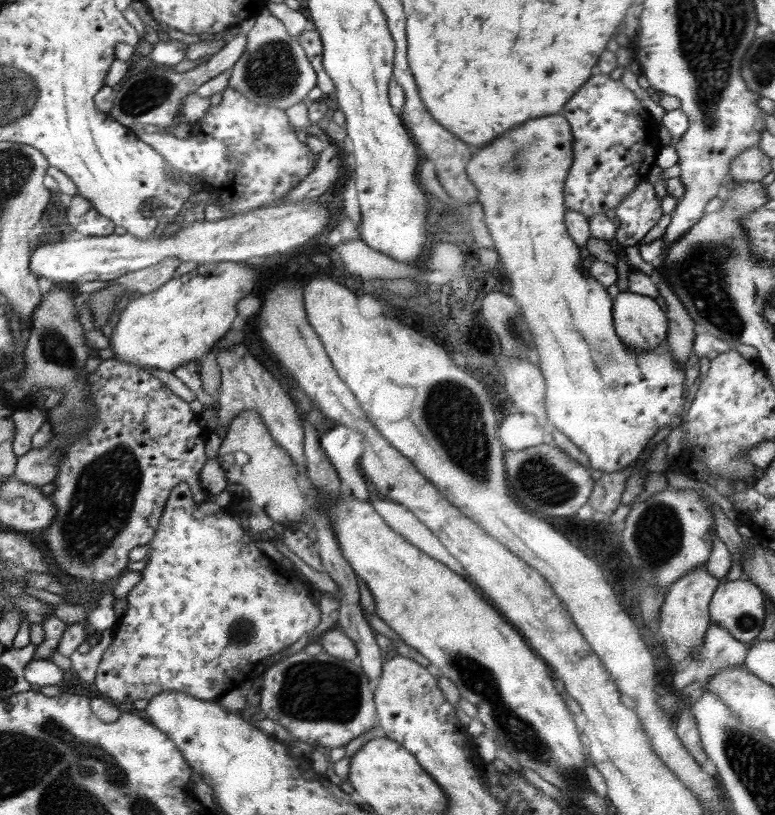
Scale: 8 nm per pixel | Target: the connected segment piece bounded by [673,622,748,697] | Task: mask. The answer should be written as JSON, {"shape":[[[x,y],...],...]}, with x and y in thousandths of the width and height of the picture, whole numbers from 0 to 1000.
{"shape":[[[917,763],[912,771],[911,778],[907,780],[907,789],[902,795],[902,801],[895,810],[890,810],[883,818],[875,821],[874,826],[868,831],[868,842],[872,844],[872,849],[880,854],[893,855],[894,853],[905,849],[912,837],[925,825],[938,820],[938,817],[951,817],[951,815],[959,815],[960,809],[964,806],[964,793],[961,789],[950,785],[935,771],[932,771],[928,766]]]}

